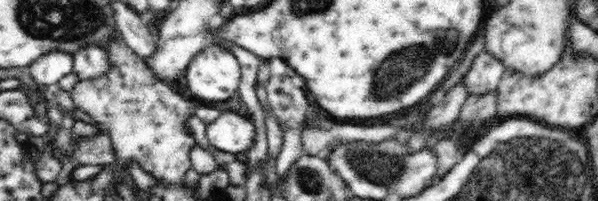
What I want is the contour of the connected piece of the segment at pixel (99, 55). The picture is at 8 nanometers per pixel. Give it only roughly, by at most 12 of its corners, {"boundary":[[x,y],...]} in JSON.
{"boundary":[[84,46],[74,56],[79,80],[110,69],[104,47]]}

